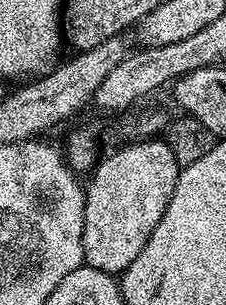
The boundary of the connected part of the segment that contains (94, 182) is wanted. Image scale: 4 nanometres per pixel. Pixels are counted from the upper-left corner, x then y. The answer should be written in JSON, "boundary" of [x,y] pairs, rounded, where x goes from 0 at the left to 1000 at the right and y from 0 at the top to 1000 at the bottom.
{"boundary":[[[593,456],[580,475],[447,518],[376,610],[376,866],[491,902],[531,902],[637,823],[690,731],[726,705],[788,597],[796,544],[752,479],[717,456]]]}

